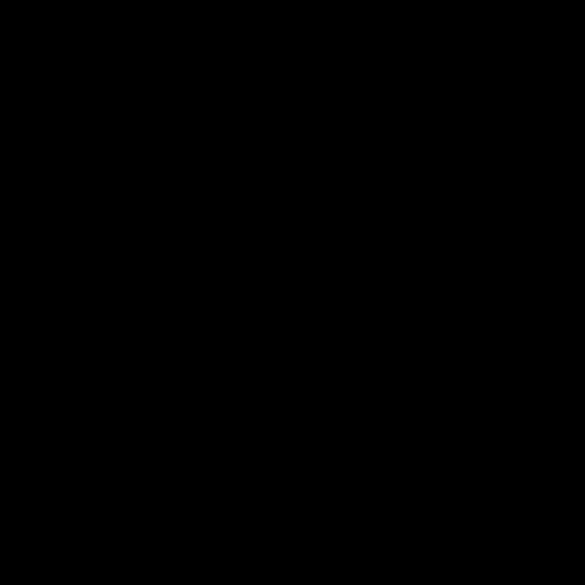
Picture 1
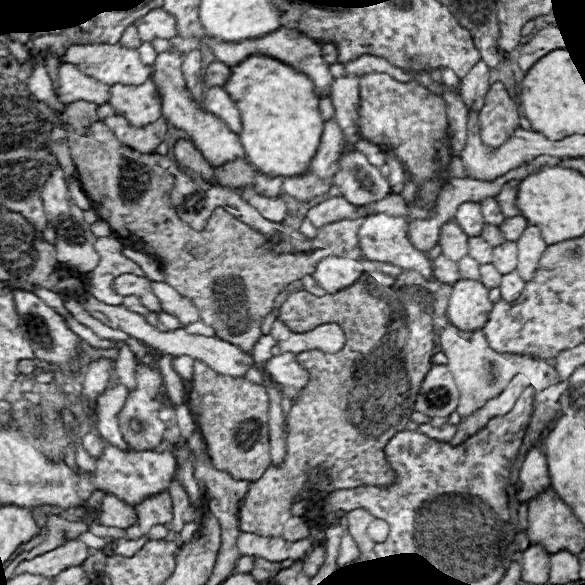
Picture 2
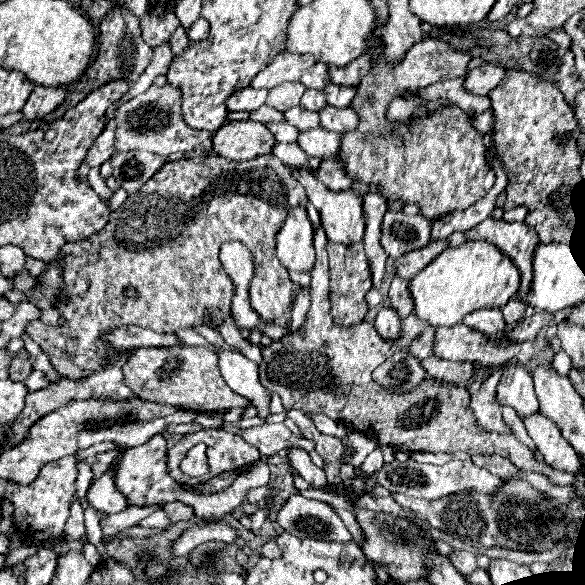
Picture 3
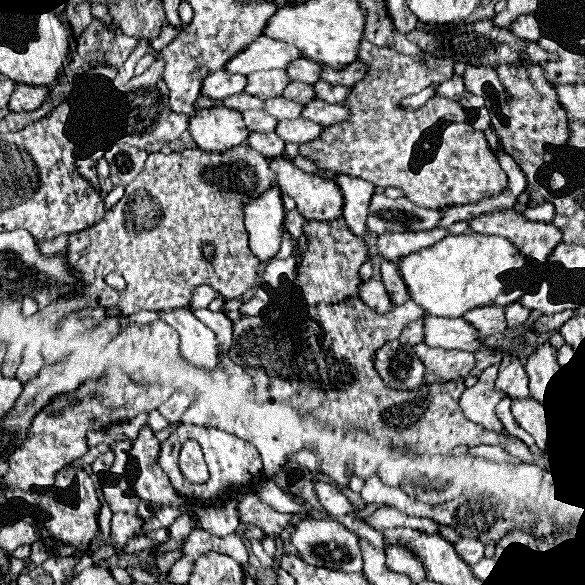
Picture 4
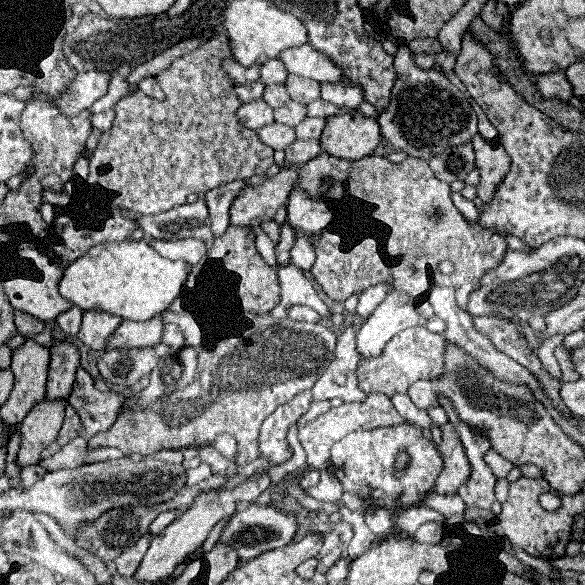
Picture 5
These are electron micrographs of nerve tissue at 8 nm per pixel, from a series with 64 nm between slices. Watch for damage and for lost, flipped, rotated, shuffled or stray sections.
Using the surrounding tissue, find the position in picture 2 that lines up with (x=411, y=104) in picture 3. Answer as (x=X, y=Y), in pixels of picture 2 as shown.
(x=467, y=152)

